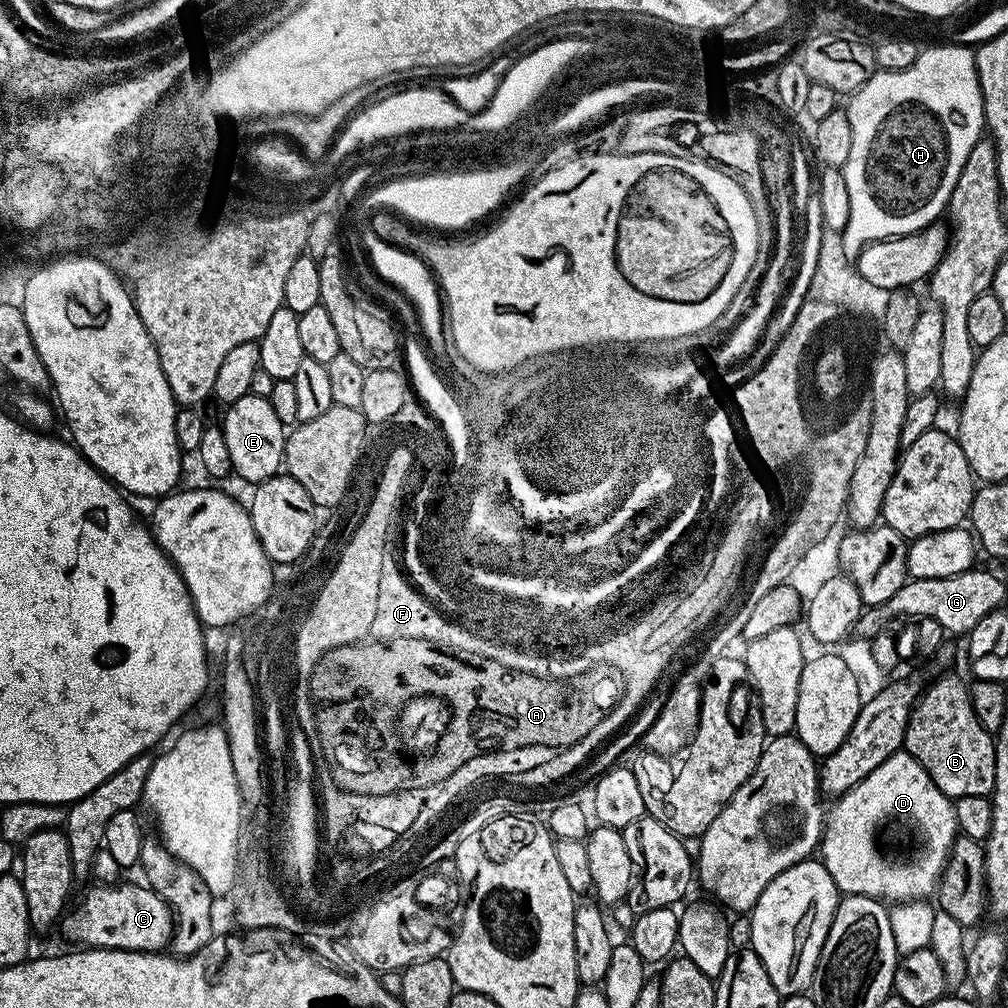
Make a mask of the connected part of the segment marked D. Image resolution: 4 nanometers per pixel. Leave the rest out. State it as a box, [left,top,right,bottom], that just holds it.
[822,750,958,902]

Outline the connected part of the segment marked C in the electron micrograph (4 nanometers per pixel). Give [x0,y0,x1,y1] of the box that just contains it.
[62,882,174,952]

